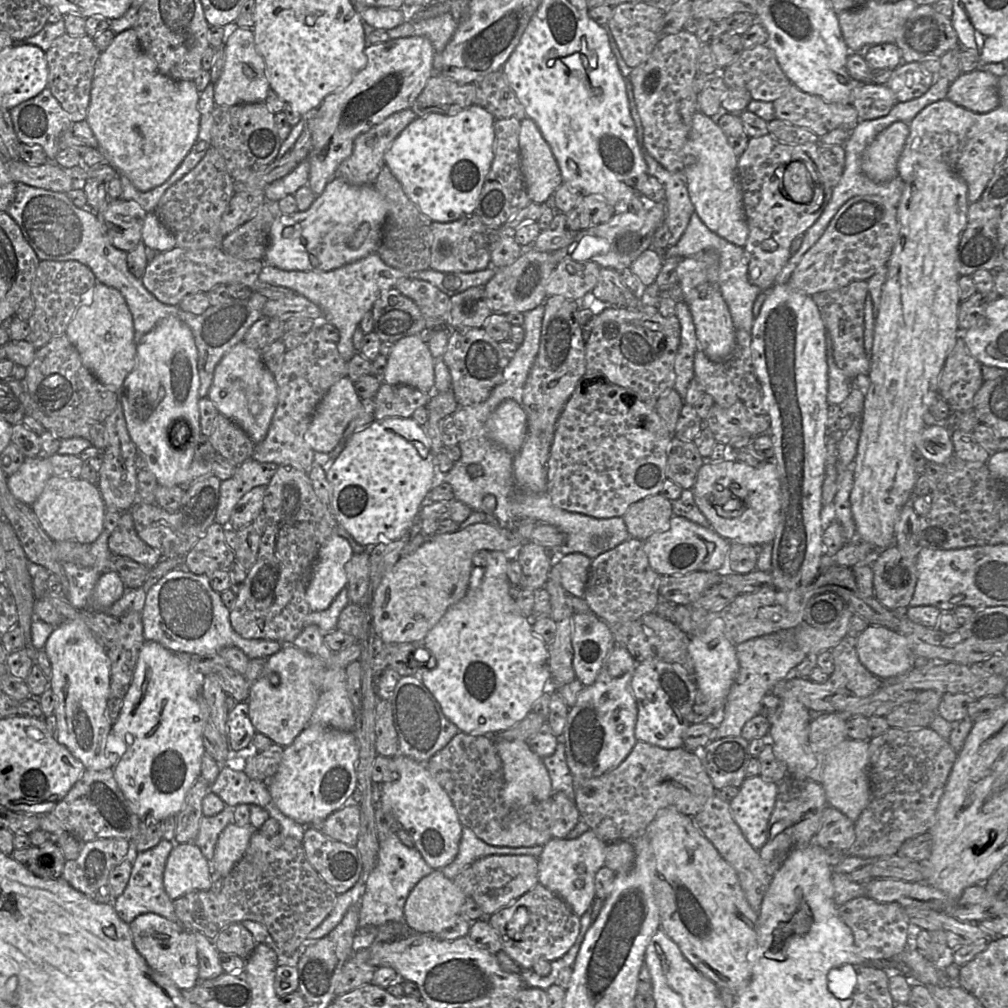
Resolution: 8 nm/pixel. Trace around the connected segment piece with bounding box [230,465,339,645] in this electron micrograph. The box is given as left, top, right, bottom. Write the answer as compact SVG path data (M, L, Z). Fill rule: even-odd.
M279 465L267 485L264 510L267 525L261 535L257 560L237 593L235 605L230 610L230 622L233 629L245 639L260 638L274 640L281 645L293 644L305 627L305 618L311 611L306 601L306 589L318 552L339 524L332 514L332 506L331 509L327 508L315 493L309 474L290 465Z

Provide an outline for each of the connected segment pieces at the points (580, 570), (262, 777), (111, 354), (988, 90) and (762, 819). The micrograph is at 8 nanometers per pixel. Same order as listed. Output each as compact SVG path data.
M579 552L559 555L551 566L549 578L558 581L569 593L583 597L591 562Z
M273 742L267 749L249 756L243 771L250 779L268 782L279 767L283 751L284 746Z
M96 283L75 311L66 335L77 349L84 366L104 385L118 390L135 365L133 317L122 294Z
M978 69L961 73L951 83L946 98L976 113L990 112L1001 104L998 79L998 76Z
M759 775L746 778L737 796L729 803L734 821L756 850L760 850L768 840L768 825L777 792L777 783Z

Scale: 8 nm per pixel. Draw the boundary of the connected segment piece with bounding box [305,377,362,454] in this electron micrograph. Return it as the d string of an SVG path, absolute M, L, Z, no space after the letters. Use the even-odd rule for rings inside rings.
M349 377L340 379L318 404L305 433L306 442L315 452L331 453L361 409L354 382Z

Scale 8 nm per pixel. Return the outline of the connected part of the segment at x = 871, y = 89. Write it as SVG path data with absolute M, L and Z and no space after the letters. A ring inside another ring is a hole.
M862 83L851 92L851 105L858 112L860 120L886 116L897 102L886 84Z

